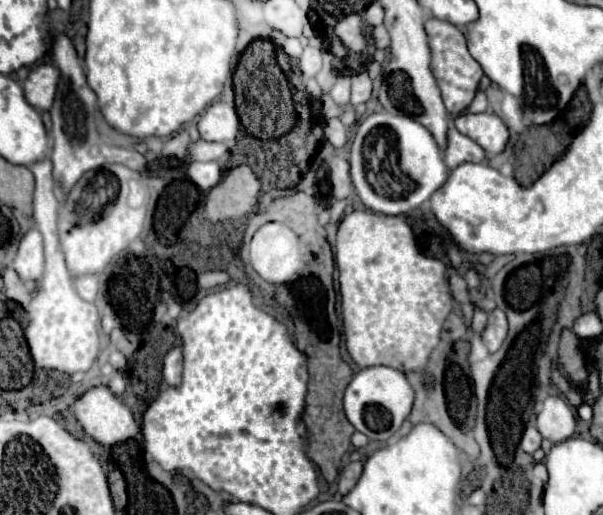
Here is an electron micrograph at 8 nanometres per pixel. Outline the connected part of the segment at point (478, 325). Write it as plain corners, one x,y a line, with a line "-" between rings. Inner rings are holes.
475,310
473,324
471,324
473,332
475,332
477,336
481,336
481,334
483,334
483,330
485,330
485,326
487,326
487,314
485,314
483,310

